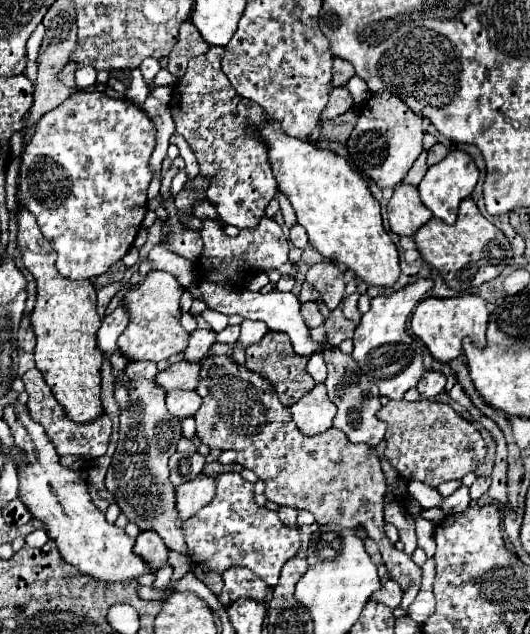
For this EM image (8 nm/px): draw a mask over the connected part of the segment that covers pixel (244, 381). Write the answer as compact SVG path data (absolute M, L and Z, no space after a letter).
M211 356L201 362L201 372L199 372L199 386L195 390L201 398L203 404L199 412L195 414L197 422L197 434L203 444L209 448L219 448L219 450L235 450L237 452L237 462L243 468L253 470L259 480L265 482L265 496L271 502L277 502L279 506L291 506L291 508L305 508L315 516L317 524L333 524L341 528L357 528L363 526L367 534L377 542L383 562L389 568L391 580L399 582L403 588L403 600L399 608L407 610L409 604L415 600L419 586L421 586L421 568L405 554L395 550L395 546L387 540L385 530L383 530L383 496L387 490L387 478L381 468L381 458L375 448L367 444L353 444L349 438L337 430L329 428L321 434L315 436L305 436L297 430L297 426L291 420L289 408L285 408L271 384L265 382L259 374L247 370L245 366L235 364L231 356Z

